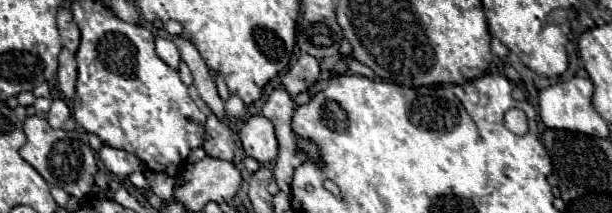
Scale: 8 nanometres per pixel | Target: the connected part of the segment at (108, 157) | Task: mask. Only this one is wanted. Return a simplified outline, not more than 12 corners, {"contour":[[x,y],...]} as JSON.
{"contour":[[101,146],[99,158],[119,178],[141,172],[143,162],[125,150]]}

